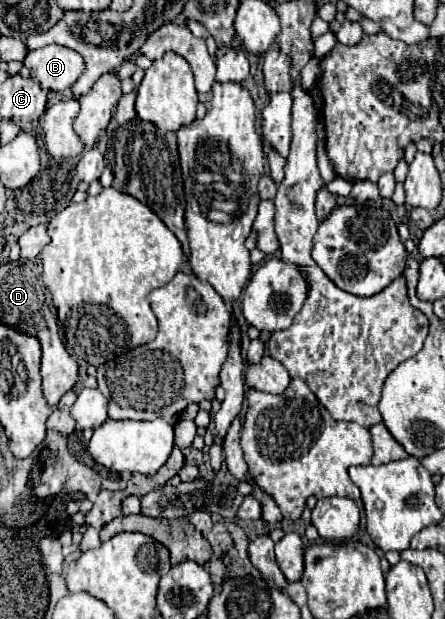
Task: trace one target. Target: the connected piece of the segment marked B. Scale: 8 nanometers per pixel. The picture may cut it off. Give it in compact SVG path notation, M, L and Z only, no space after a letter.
M59 45L29 51L23 63L31 71L31 77L49 91L63 91L71 87L85 71L83 57L77 51Z

